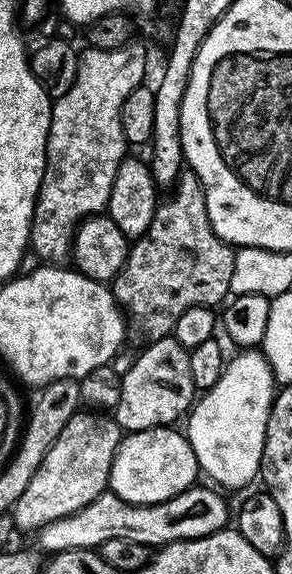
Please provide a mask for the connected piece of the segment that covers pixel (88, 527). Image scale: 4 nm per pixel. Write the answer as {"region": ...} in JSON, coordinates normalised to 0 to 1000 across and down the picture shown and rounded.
{"region":[[[685,848],[634,852],[613,862],[527,880],[435,876],[387,857],[363,855],[312,869],[298,883],[216,904],[188,904],[188,911],[161,911],[144,922],[123,923],[120,949],[144,965],[192,967],[247,956],[332,956],[349,953],[346,949],[360,953],[387,939],[428,939],[449,946],[548,953],[603,943],[705,936],[774,920],[791,908],[781,876],[753,866],[760,861],[740,850],[729,852]]]}

